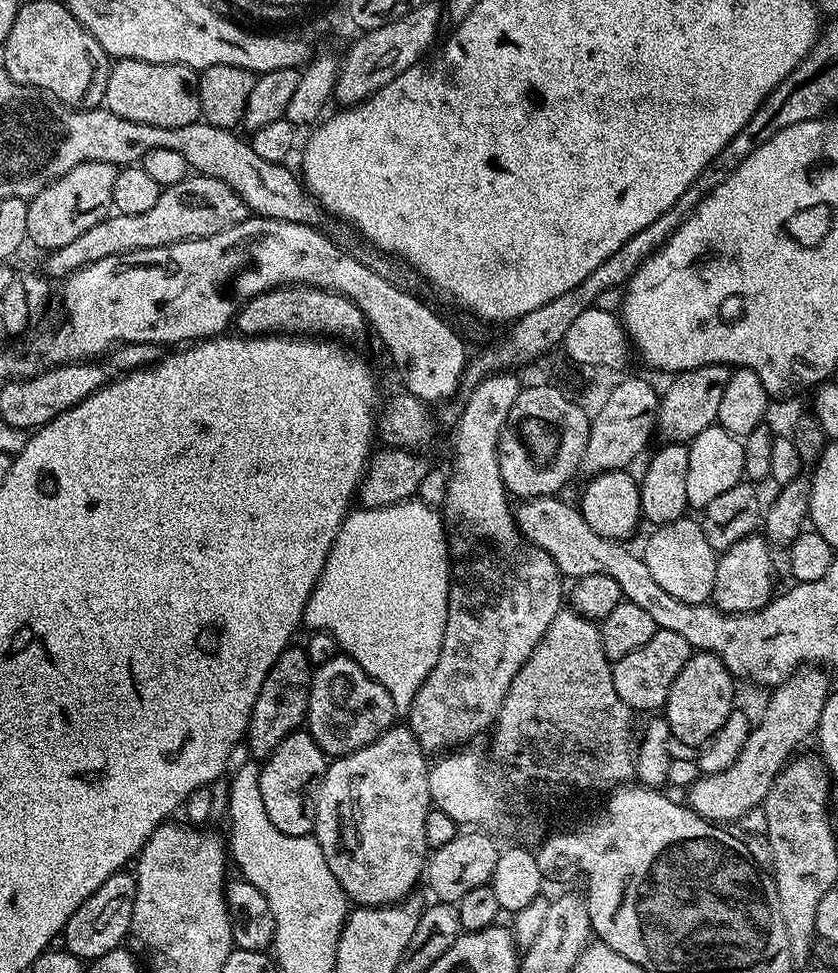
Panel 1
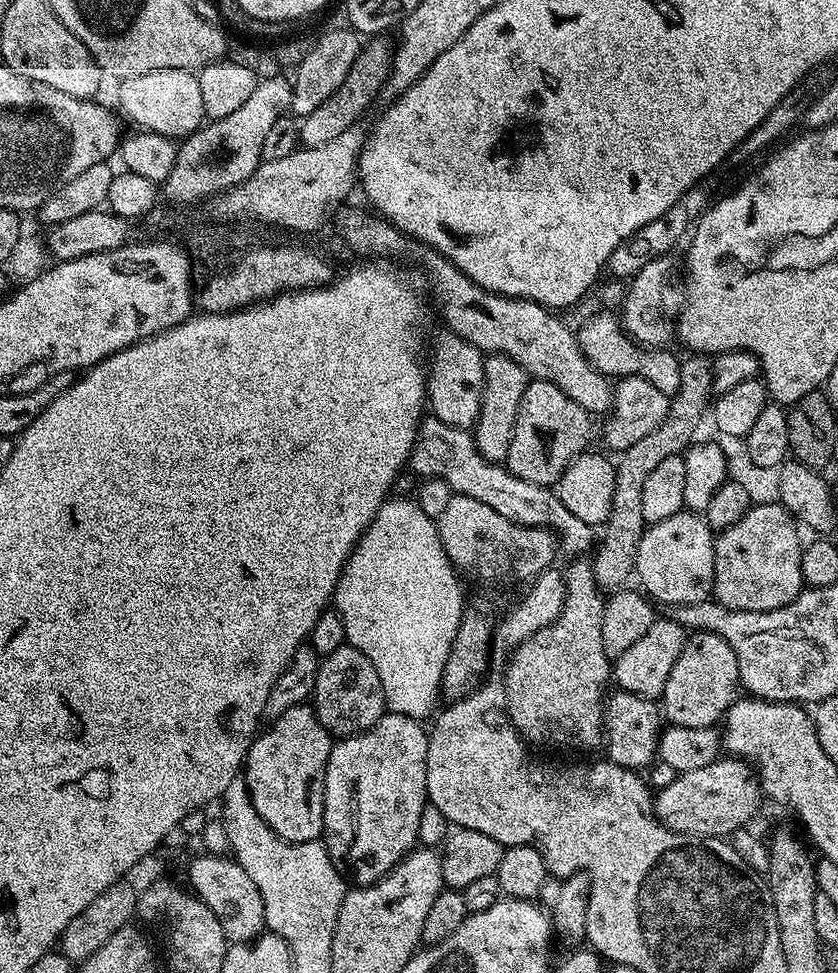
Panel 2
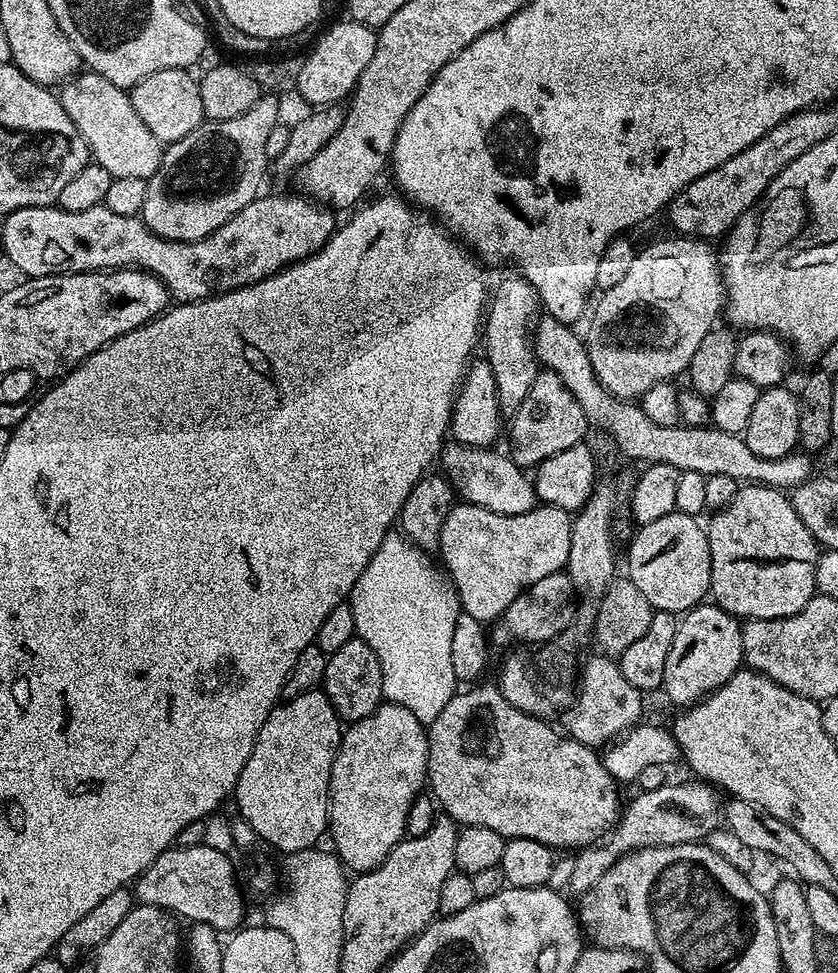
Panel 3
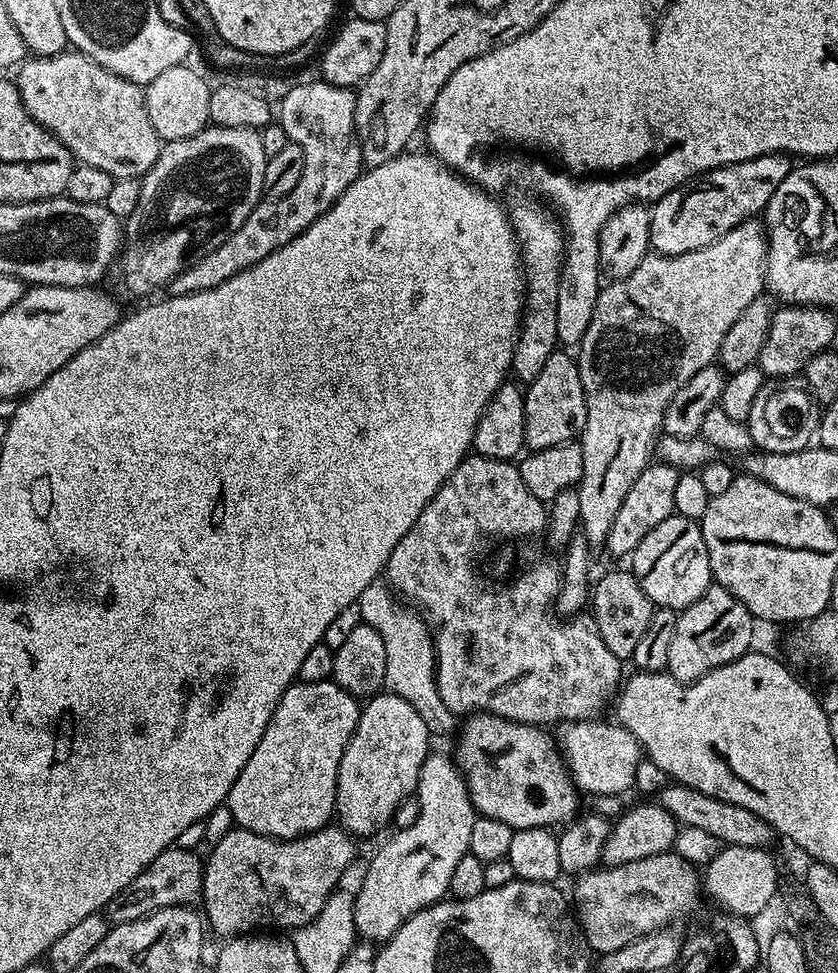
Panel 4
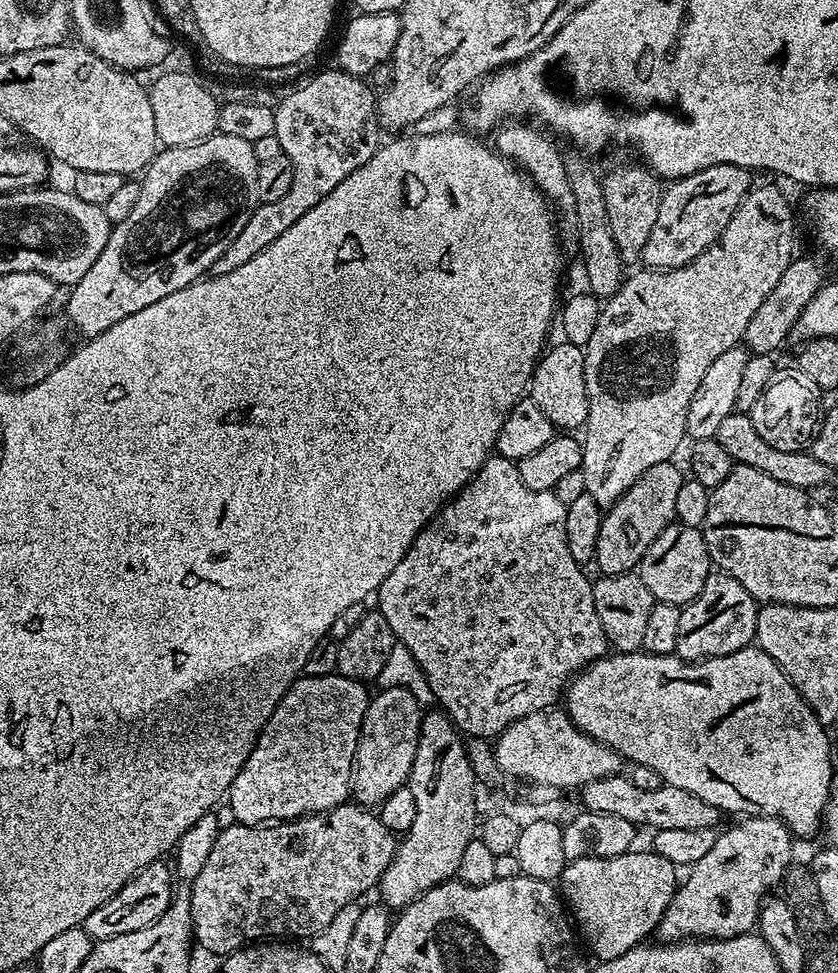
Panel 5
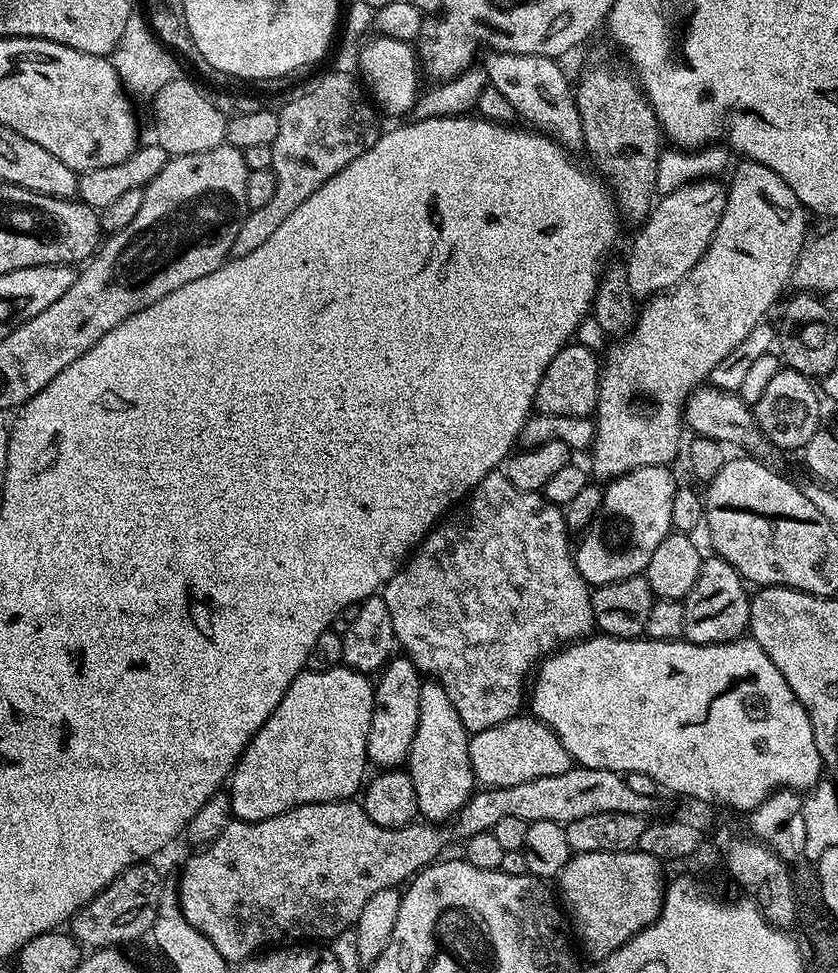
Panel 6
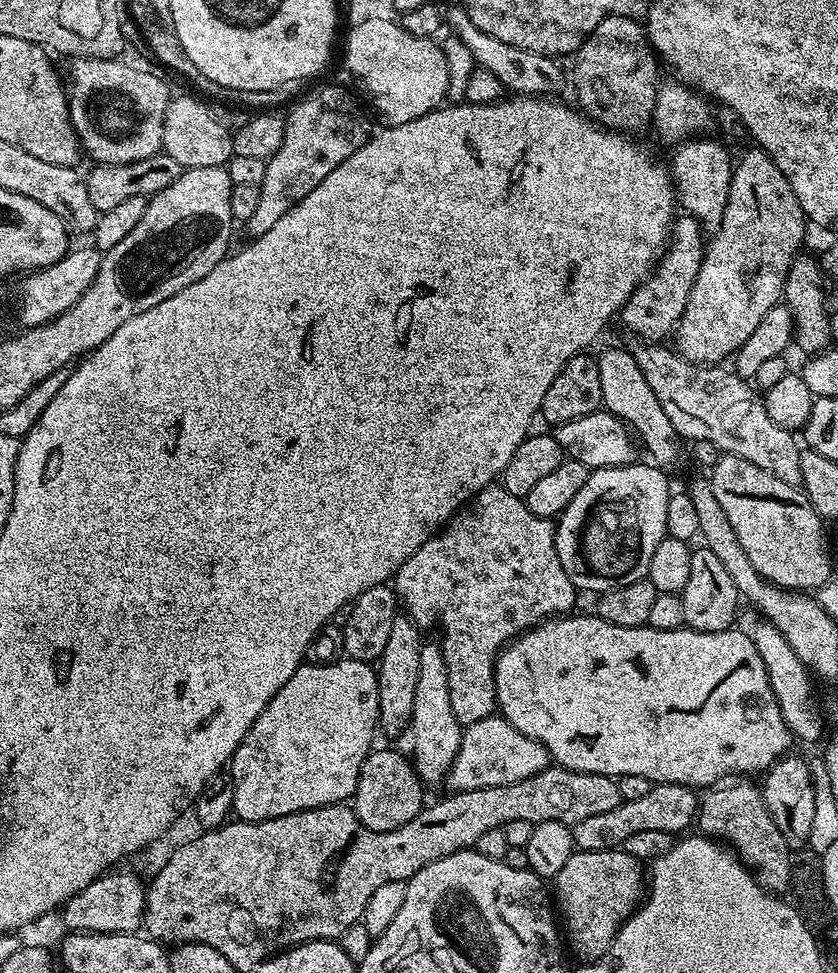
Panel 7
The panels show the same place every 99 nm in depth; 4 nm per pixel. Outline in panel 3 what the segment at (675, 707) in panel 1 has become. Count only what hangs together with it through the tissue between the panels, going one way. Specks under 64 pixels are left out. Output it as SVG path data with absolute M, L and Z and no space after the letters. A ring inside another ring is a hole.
M701 602L679 617L674 634L674 643L670 646L670 654L666 658L666 674L662 692L680 706L691 706L700 703L706 696L718 691L726 682L730 682L733 674L741 671L744 664L744 629L737 617L722 610L714 602Z

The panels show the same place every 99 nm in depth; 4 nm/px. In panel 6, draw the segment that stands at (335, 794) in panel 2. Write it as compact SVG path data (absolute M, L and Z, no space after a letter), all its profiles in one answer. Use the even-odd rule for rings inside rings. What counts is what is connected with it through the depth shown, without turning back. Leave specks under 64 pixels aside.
M400 654L384 665L378 679L374 684L374 706L368 735L368 758L373 765L377 764L375 766L377 769L396 770L407 761L410 746L414 742L414 730L418 730L418 694L422 683L422 673L416 669L412 660Z

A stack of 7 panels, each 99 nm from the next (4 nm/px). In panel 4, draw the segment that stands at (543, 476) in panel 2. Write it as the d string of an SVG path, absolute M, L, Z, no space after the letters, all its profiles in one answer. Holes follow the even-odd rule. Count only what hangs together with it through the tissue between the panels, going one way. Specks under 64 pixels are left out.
M557 350L546 358L538 378L524 392L524 442L529 449L539 450L575 441L586 422L586 398L580 377L580 365Z

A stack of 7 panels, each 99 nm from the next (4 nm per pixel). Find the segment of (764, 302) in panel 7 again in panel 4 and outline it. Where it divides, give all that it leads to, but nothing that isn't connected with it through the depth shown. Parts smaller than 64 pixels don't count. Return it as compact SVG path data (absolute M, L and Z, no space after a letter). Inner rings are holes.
M753 218L734 226L734 230L722 234L722 238L710 242L710 246L702 246L702 250L690 250L686 254L678 254L677 256L649 254L632 274L621 280L605 283L601 287L600 296L596 299L594 306L594 318L590 318L590 326L586 326L586 334L578 345L580 377L586 398L586 422L578 437L578 443L582 450L582 478L578 485L581 514L578 528L592 546L607 545L610 526L614 522L614 514L618 514L618 510L622 506L622 498L626 498L626 494L630 494L630 486L634 486L634 482L638 482L638 474L642 474L642 470L646 470L649 464L653 463L654 453L658 448L658 437L664 427L664 411L670 398L674 394L678 394L682 385L690 378L694 378L694 374L698 374L698 370L702 370L719 357L722 338L726 334L726 330L730 330L730 326L734 326L734 318L738 318L738 314L742 314L742 310L746 310L746 306L750 306L750 302L761 299L766 288L767 263L768 238L766 229L759 219Z

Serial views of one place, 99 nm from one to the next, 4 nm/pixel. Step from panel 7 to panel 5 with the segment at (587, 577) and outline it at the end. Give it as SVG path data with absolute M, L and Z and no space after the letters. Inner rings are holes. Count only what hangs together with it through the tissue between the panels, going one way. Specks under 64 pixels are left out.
M669 462L650 466L634 486L618 498L618 502L603 513L601 532L598 534L597 550L594 564L606 576L633 571L646 554L650 542L662 534L668 525L676 520L674 506L678 499L678 490L686 476L683 471L675 468L675 463Z

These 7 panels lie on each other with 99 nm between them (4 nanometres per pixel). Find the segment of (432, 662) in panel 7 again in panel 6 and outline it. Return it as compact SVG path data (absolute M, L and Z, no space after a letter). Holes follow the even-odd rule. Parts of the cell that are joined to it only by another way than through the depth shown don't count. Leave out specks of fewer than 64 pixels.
M435 678L425 679L418 694L418 730L414 730L414 742L410 746L410 754L406 761L407 774L414 782L414 794L418 794L418 813L425 821L451 821L472 797L478 781L470 766L469 739L470 733L466 726L462 726L462 718L458 718L458 710L454 710L446 690L442 690L442 686Z

